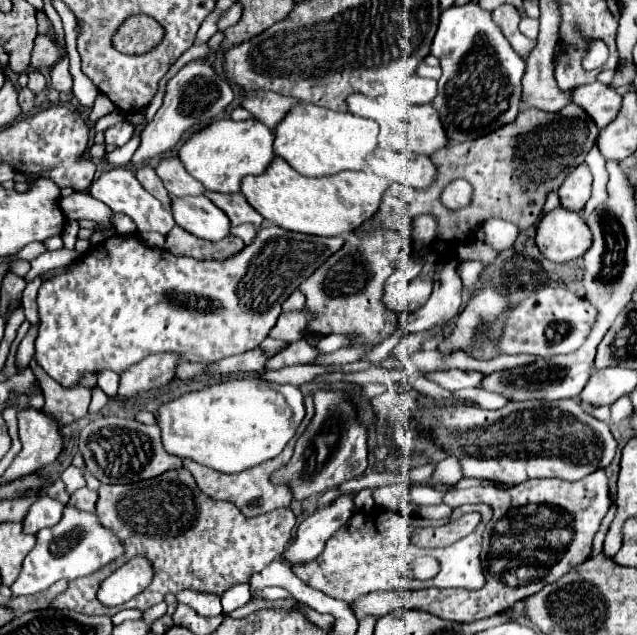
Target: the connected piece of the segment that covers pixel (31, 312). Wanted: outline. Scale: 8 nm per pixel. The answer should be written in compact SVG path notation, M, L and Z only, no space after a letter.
M39 279L39 281L31 281L27 283L25 291L23 291L23 309L25 309L25 319L33 325L39 321L39 313L37 313L37 291L39 291L39 285L45 283L45 279Z

